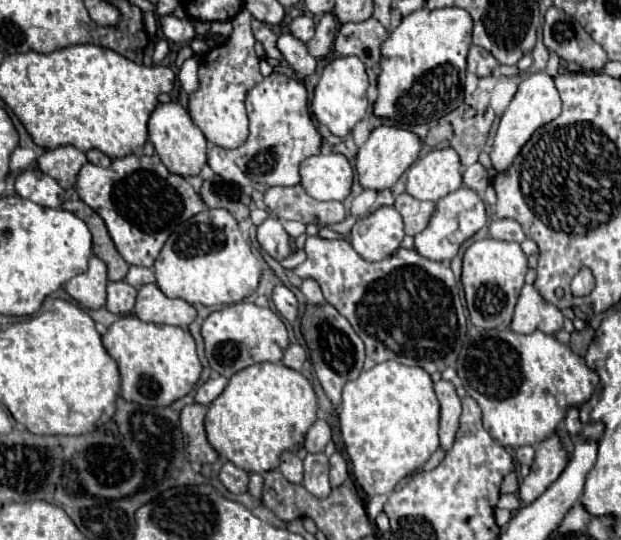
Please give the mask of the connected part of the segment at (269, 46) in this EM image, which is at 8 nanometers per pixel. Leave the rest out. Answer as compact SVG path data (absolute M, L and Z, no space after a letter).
M253 20L253 22L251 22L251 28L253 28L253 36L255 36L255 40L263 44L266 56L281 60L283 56L281 56L281 52L279 52L279 50L277 50L277 46L275 46L277 34L272 30L269 30L269 28L267 28L263 22L259 22L259 20Z

